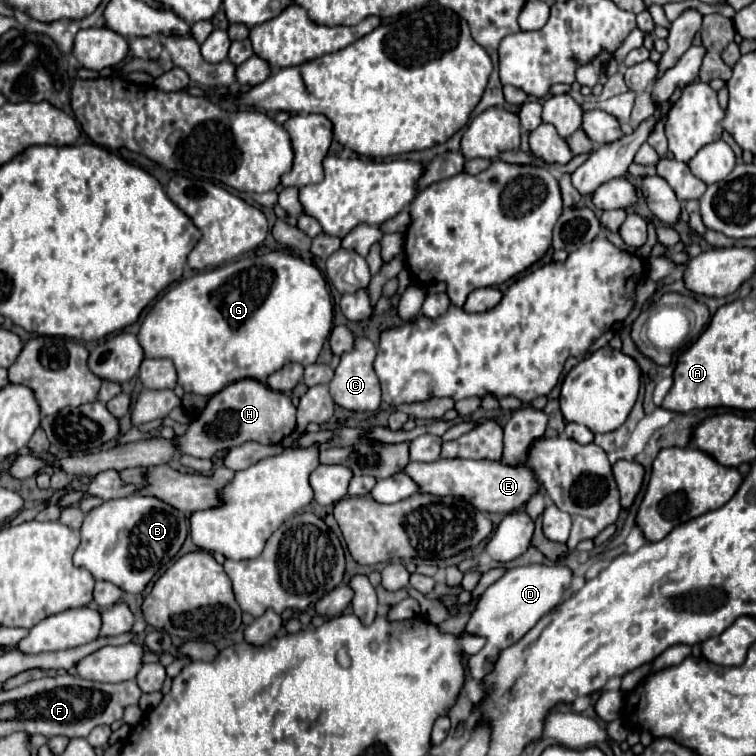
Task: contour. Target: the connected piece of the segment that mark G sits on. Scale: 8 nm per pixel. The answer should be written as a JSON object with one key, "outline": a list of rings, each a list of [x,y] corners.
{"outline":[[[270,252],[270,254],[264,254],[264,256],[256,256],[256,258],[234,260],[234,262],[226,264],[226,266],[196,274],[196,276],[186,278],[186,280],[180,280],[146,314],[146,318],[144,318],[142,326],[140,326],[140,332],[138,332],[138,340],[140,340],[142,348],[144,348],[146,358],[170,358],[174,362],[176,372],[178,372],[178,384],[184,388],[184,392],[192,392],[192,394],[200,394],[200,396],[214,396],[226,384],[232,384],[234,380],[254,378],[258,382],[266,382],[266,378],[270,374],[274,374],[276,370],[280,370],[288,360],[304,364],[304,366],[314,364],[320,350],[322,350],[322,346],[324,346],[324,342],[326,342],[326,338],[328,338],[328,334],[330,334],[330,330],[332,330],[332,296],[328,292],[326,280],[320,274],[320,270],[314,264],[304,262],[298,256],[292,256],[292,254],[286,254],[286,252]]]}

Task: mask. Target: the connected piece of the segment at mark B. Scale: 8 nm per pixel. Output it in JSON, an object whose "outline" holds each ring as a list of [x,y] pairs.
{"outline":[[[126,496],[106,500],[92,508],[80,528],[80,546],[74,564],[92,572],[96,580],[106,580],[130,594],[140,594],[160,566],[168,564],[182,548],[188,534],[184,512],[154,496]]]}

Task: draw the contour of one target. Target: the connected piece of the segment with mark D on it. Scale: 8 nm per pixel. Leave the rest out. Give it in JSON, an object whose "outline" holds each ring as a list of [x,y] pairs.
{"outline":[[[530,564],[508,570],[500,580],[488,586],[466,624],[468,634],[486,638],[486,646],[480,652],[468,656],[468,670],[472,678],[482,680],[486,674],[490,674],[494,670],[500,652],[522,640],[522,636],[530,628],[534,628],[534,624],[560,602],[564,590],[570,586],[570,580],[572,580],[572,572],[566,566]]]}

